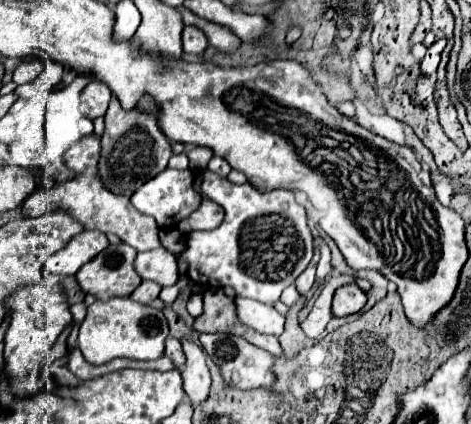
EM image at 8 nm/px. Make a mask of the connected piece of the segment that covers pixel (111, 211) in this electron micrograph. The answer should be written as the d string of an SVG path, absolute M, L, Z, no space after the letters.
M95 135L83 137L77 145L71 147L71 151L65 153L65 163L69 169L75 171L75 179L69 179L65 183L59 183L53 191L45 191L37 187L29 199L23 203L23 215L25 217L39 217L47 211L51 203L57 207L69 211L85 229L97 229L103 233L115 233L123 243L135 247L137 251L149 251L157 247L157 223L153 217L139 213L133 209L131 201L123 195L113 195L107 191L97 175L97 161L101 153L101 143Z

